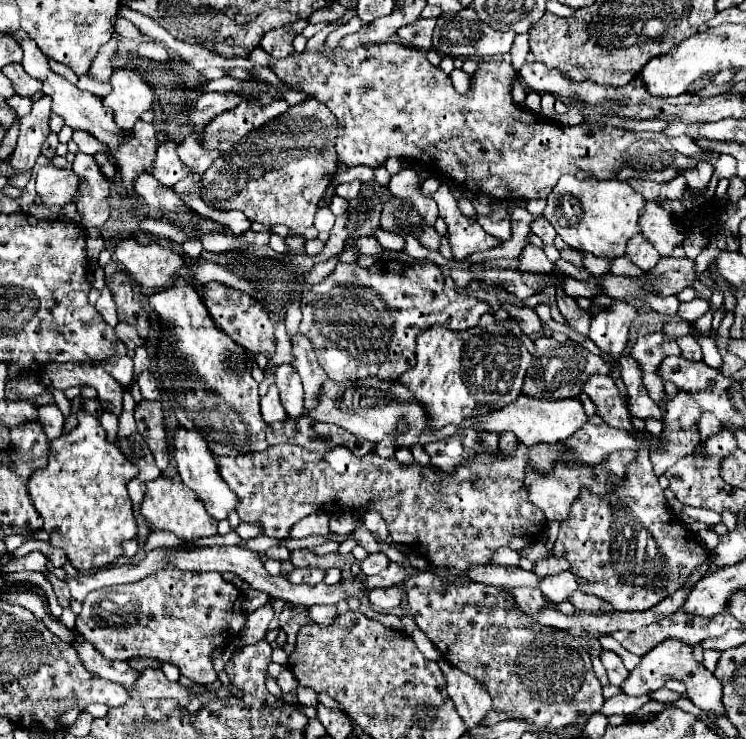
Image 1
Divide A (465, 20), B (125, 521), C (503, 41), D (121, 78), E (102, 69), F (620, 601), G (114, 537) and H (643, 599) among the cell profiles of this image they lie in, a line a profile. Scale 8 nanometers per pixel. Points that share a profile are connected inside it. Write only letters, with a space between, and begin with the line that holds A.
A C
B G
D
E
F H

